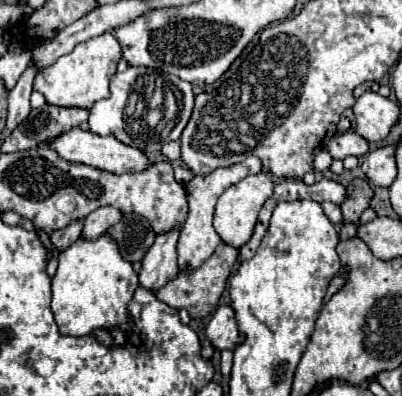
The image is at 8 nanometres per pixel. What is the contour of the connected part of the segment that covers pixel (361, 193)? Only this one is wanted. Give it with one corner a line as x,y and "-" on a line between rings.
355,179
349,185
349,199
341,205
343,211
343,221
345,223
359,223
361,213
369,207
369,199
373,197
373,191
367,181

